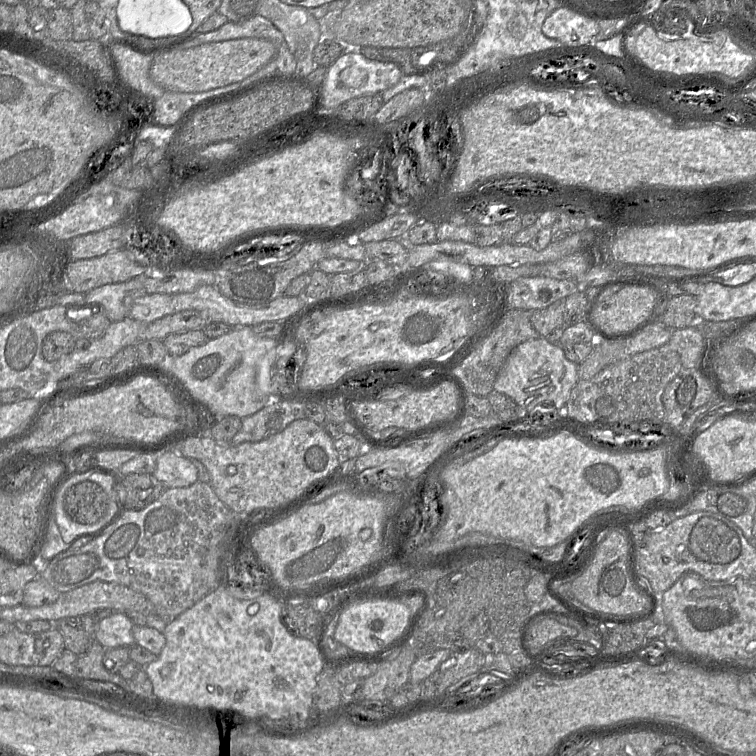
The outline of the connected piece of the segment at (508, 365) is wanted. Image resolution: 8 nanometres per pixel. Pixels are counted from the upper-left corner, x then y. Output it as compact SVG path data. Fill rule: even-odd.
M539 337L513 348L497 375L493 389L509 396L527 411L531 411L538 404L553 404L559 410L568 401L577 382L578 364L565 357L561 345L554 345L545 337Z

